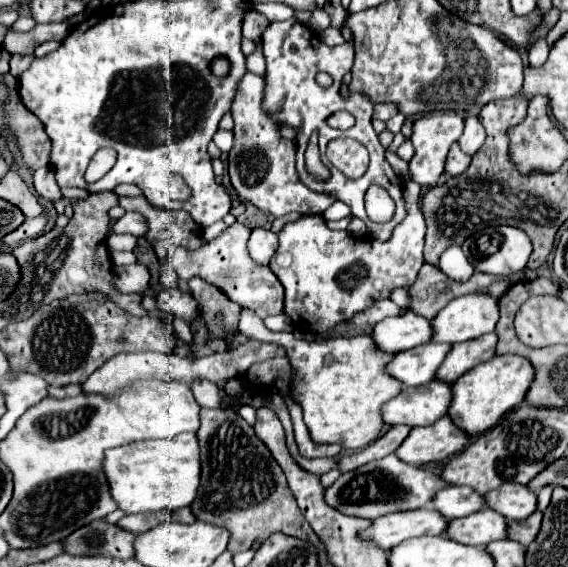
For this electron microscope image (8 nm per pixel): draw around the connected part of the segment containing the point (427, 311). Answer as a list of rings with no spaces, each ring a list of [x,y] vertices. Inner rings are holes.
[[[423,264],[417,274],[417,280],[411,284],[411,288],[407,288],[407,294],[411,298],[407,310],[415,312],[427,320],[433,320],[435,314],[453,298],[487,288],[495,280],[507,280],[507,282],[515,284],[521,280],[521,274],[511,274],[507,278],[495,278],[491,274],[477,272],[477,274],[473,274],[471,282],[461,284],[461,282],[453,282],[451,278],[447,278],[439,268]]]

